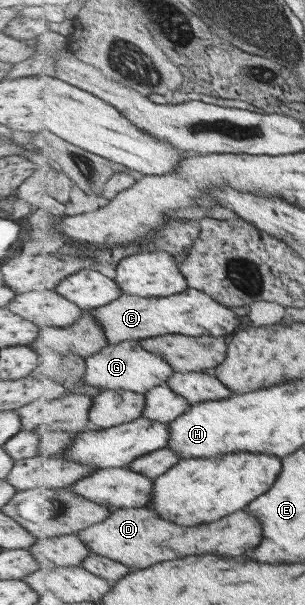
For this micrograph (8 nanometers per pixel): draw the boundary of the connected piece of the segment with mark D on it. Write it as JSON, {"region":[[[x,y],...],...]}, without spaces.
{"region":[[[149,504],[137,508],[115,509],[106,521],[81,530],[79,537],[89,546],[91,553],[123,562],[135,570],[193,553],[221,553],[235,557],[243,555],[249,547],[257,547],[263,541],[263,525],[257,516],[245,509],[237,510],[212,523],[181,527],[173,521],[165,521]]]}

